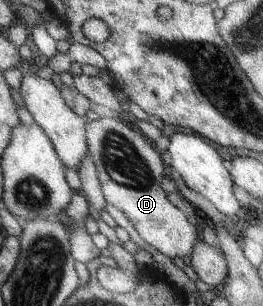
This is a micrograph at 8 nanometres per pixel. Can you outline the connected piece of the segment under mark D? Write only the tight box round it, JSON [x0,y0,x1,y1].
[85,118,201,258]

